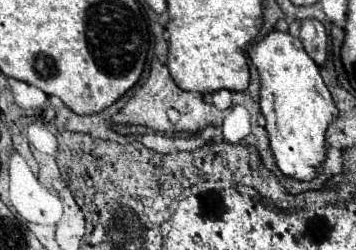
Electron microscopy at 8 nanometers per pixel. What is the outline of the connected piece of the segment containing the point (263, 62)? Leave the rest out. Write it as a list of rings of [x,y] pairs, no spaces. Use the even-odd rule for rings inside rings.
[[[273,29],[267,37],[253,43],[249,57],[261,77],[261,113],[269,135],[269,147],[277,169],[291,179],[311,181],[327,157],[325,131],[337,117],[337,107],[325,87],[319,67],[305,53],[299,39]]]

